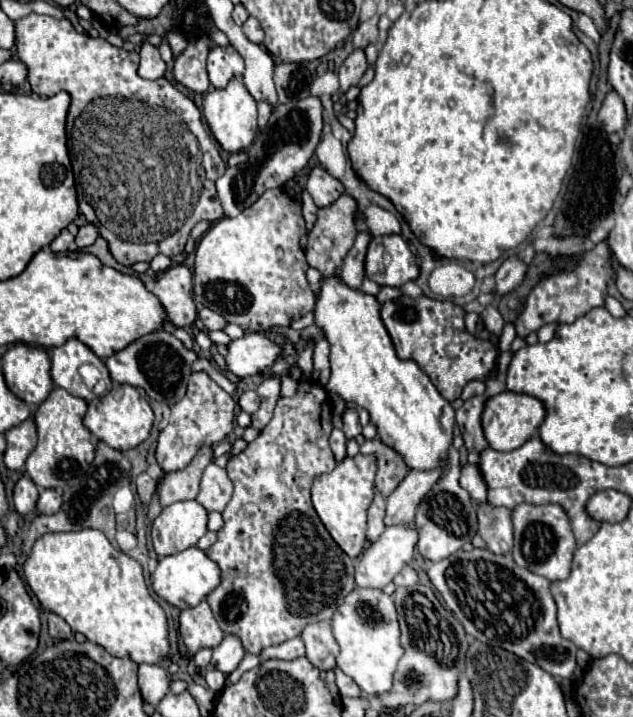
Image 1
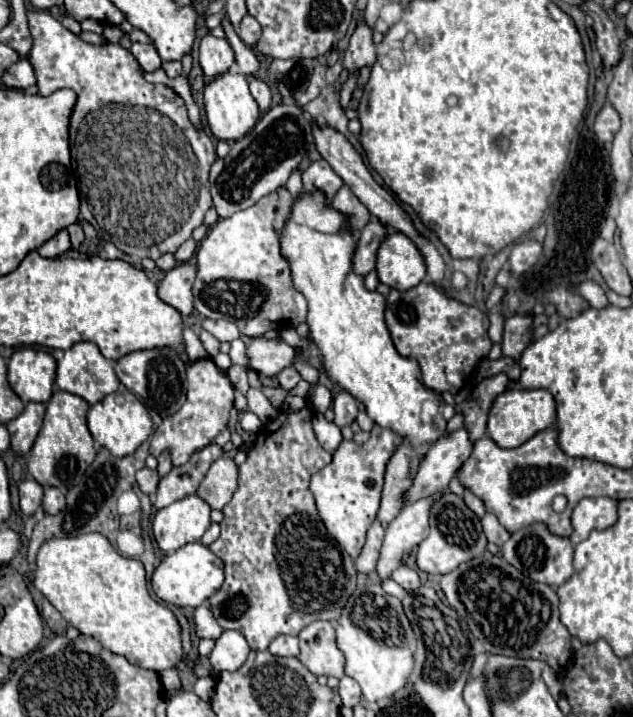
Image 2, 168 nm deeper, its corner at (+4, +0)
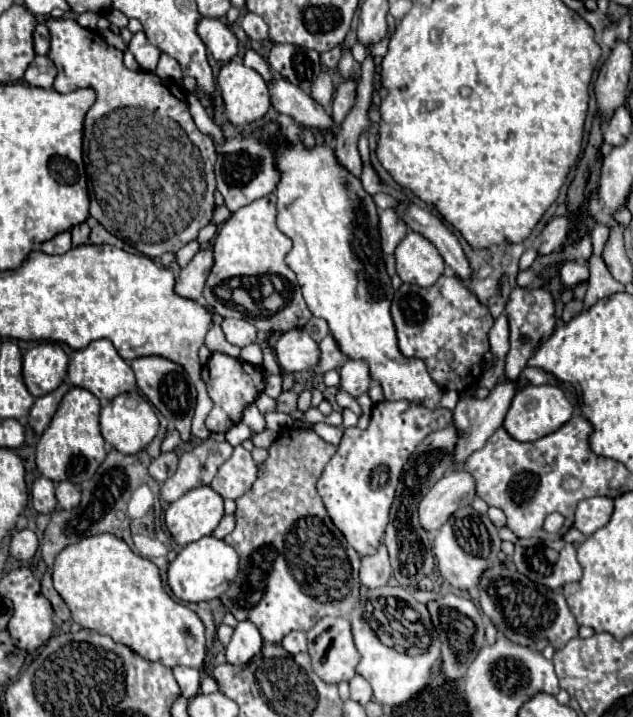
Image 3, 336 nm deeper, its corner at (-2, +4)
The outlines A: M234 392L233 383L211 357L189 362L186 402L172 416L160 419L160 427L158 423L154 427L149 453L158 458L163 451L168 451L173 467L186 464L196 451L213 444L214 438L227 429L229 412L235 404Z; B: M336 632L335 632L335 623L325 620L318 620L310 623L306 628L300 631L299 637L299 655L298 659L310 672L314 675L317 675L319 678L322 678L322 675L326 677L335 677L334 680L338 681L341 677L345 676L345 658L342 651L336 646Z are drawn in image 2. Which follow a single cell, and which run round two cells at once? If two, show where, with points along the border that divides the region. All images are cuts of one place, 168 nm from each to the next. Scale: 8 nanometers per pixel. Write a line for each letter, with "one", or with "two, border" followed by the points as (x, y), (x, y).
A: one
B: one

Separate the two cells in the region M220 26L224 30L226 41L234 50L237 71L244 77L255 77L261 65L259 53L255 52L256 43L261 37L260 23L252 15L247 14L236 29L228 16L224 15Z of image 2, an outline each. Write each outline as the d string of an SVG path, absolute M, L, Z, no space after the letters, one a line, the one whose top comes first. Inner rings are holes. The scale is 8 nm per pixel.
M245 15L239 24L239 28L236 30L237 35L240 36L240 39L242 39L246 45L255 48L256 43L261 37L261 25L252 15Z
M227 15L223 16L220 26L222 26L224 30L226 41L228 41L229 45L232 46L232 50L234 50L235 67L237 71L241 73L241 75L244 75L244 77L255 77L261 65L259 53L255 52L255 48L249 47L249 45L246 45L246 43L240 39L240 36L237 35L236 28L232 25L231 21L229 21Z

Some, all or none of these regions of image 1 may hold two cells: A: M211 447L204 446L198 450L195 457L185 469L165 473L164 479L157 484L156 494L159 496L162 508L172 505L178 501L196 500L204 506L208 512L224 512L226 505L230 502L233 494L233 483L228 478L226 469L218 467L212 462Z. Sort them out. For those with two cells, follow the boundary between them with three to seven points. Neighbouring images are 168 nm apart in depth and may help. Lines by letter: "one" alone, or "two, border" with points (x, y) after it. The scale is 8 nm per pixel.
A: two, border (211, 461), (201, 474), (195, 499)

